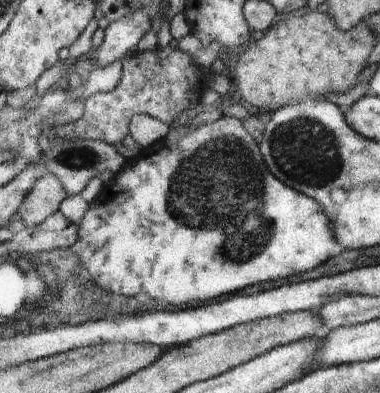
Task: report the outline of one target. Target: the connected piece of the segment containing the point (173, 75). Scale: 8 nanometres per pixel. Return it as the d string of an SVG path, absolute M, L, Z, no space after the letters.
M170 45L134 54L124 60L120 84L112 92L98 92L85 99L82 118L72 124L54 126L54 136L62 139L62 144L84 139L120 144L129 134L133 117L138 114L152 116L172 126L182 116L193 113L202 93L201 75L187 53Z

